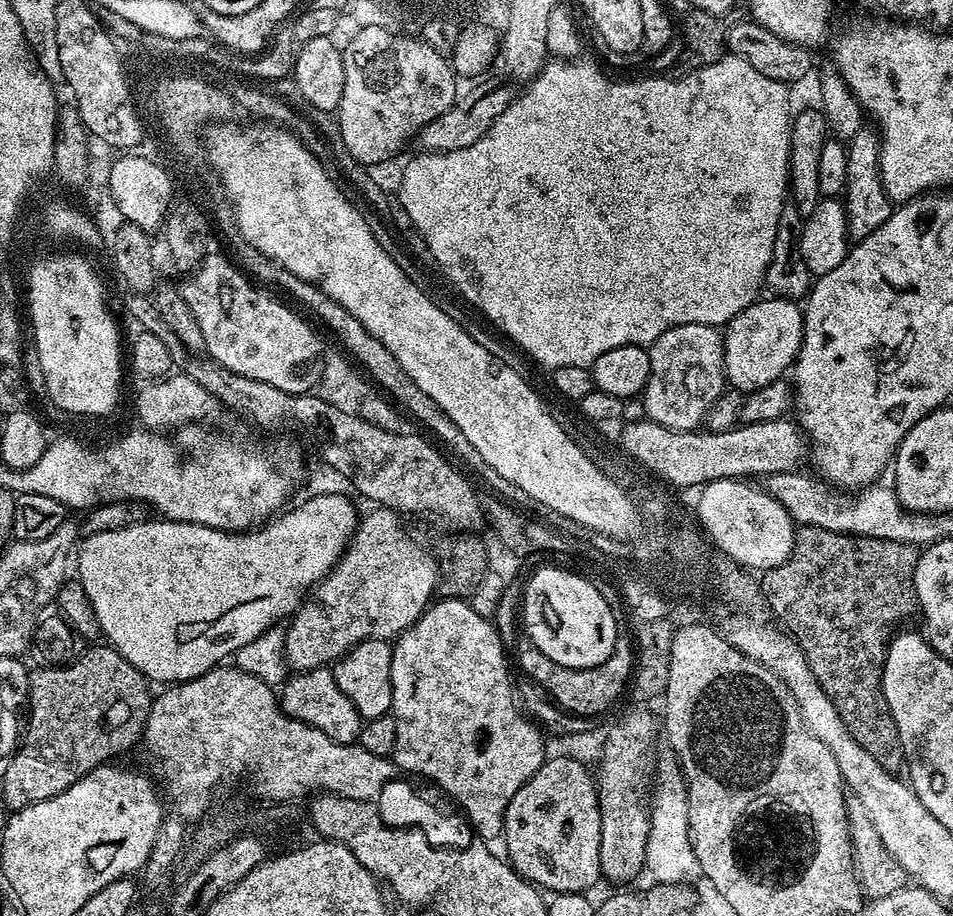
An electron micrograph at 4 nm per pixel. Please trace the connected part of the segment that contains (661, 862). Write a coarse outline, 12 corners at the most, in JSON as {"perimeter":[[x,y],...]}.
{"perimeter":[[661,755],[644,867],[658,884],[701,871],[688,835],[688,786]]}

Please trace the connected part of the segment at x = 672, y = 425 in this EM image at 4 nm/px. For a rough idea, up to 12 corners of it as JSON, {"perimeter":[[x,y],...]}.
{"perimeter":[[679,324],[648,348],[647,419],[694,432],[726,391],[724,337]]}

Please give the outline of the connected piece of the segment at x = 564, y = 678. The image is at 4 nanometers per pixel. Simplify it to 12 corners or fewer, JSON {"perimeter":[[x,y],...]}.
{"perimeter":[[634,644],[593,668],[525,646],[520,668],[559,709],[600,718],[634,676]]}

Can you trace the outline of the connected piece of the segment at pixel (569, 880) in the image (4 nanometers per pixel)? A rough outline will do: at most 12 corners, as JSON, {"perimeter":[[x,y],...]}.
{"perimeter":[[545,759],[502,841],[548,894],[601,883],[598,784]]}

